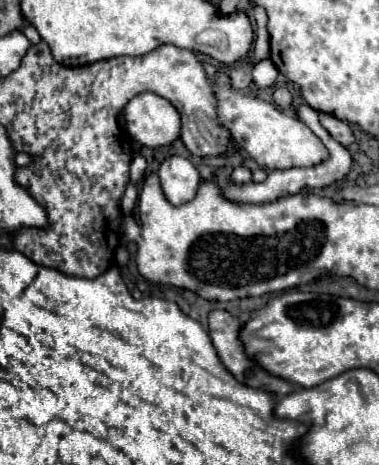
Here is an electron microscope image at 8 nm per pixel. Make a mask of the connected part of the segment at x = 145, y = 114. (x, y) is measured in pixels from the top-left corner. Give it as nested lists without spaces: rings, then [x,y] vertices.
[[[155,92],[137,94],[125,106],[123,114],[127,120],[127,132],[141,146],[169,146],[181,134],[181,116],[177,108]]]

